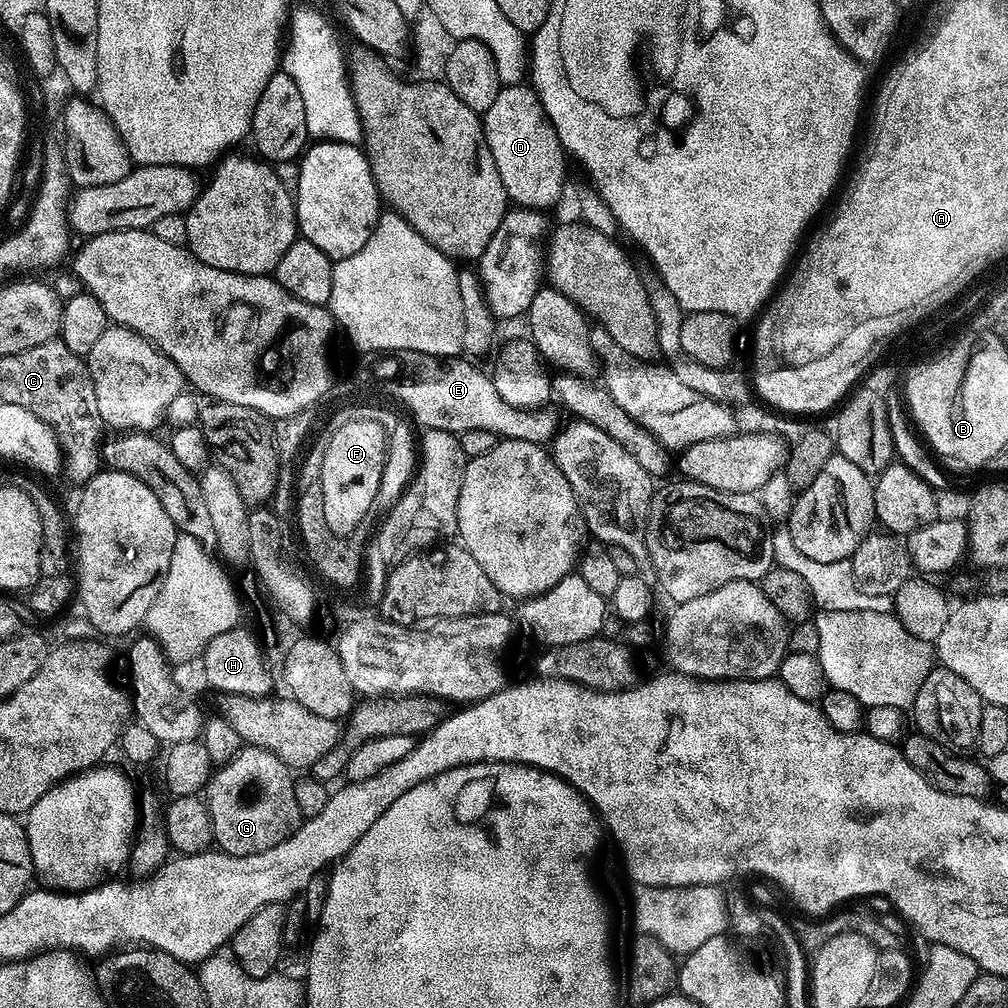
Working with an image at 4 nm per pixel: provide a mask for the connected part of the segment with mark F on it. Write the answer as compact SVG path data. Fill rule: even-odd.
M350 426L344 428L341 436L336 436L335 442L328 440L326 458L322 461L322 506L326 510L326 526L336 536L351 537L351 532L368 516L371 508L377 507L376 495L382 482L384 458L388 455L388 438L382 438L374 426Z

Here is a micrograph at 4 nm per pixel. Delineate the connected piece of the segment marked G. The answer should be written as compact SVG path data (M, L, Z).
M251 746L241 747L238 754L219 765L208 779L206 803L215 847L231 856L249 856L262 854L262 850L270 850L270 846L278 846L278 842L290 838L292 831L299 828L302 823L296 797L296 782L297 777L293 769L287 768L282 758L270 754L270 750Z

